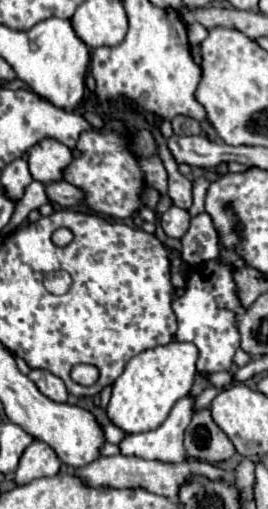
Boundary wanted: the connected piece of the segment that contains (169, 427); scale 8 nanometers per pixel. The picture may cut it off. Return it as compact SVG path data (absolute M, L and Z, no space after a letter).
M182 398L172 408L170 416L154 430L142 434L130 434L120 442L122 454L138 456L144 460L160 460L160 462L186 462L188 454L182 446L182 436L192 418L194 398Z

